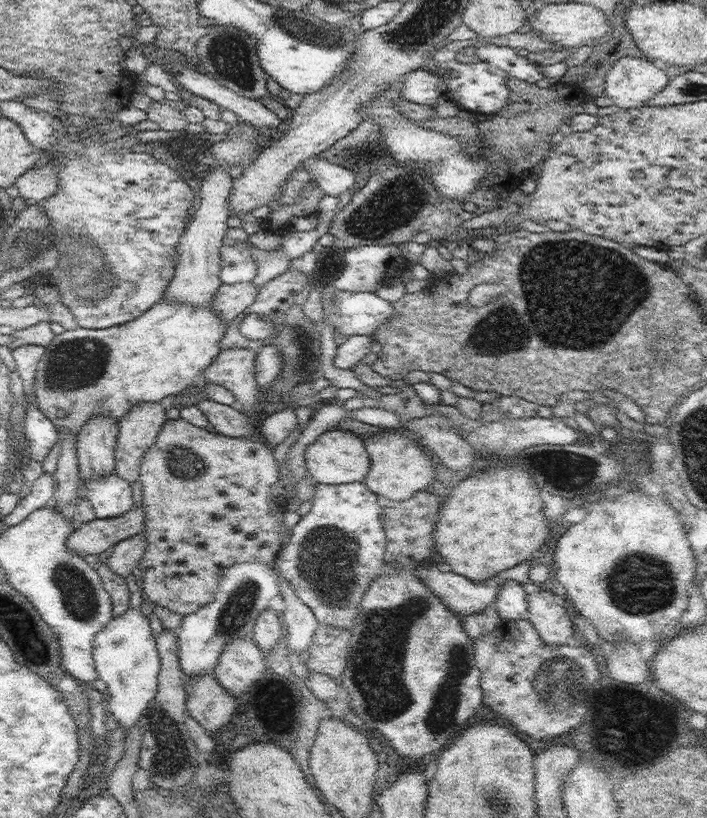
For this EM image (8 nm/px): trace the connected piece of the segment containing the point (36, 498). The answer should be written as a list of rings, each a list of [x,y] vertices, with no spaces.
[[[42,473],[39,478],[32,482],[30,493],[23,499],[20,499],[20,502],[8,516],[2,518],[6,526],[16,526],[28,514],[39,508],[46,507],[48,502],[55,498],[56,482],[51,475],[50,473]]]

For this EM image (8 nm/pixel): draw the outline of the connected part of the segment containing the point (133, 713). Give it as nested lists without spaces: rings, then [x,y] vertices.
[[[139,609],[126,610],[96,634],[92,649],[94,668],[98,678],[106,683],[110,695],[108,713],[112,713],[125,730],[138,724],[145,706],[157,693],[161,664],[158,653],[150,622],[146,620],[146,616],[142,616]]]

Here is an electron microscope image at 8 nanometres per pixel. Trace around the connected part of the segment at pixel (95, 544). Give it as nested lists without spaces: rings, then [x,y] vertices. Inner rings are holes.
[[[141,503],[116,518],[88,521],[81,528],[75,528],[67,545],[79,555],[99,554],[104,557],[117,542],[144,533],[146,515]]]

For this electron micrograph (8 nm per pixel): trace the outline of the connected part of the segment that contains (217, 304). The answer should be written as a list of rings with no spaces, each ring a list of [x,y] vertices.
[[[236,282],[236,284],[221,284],[213,297],[211,307],[229,323],[252,306],[258,294],[258,287],[253,282]]]

